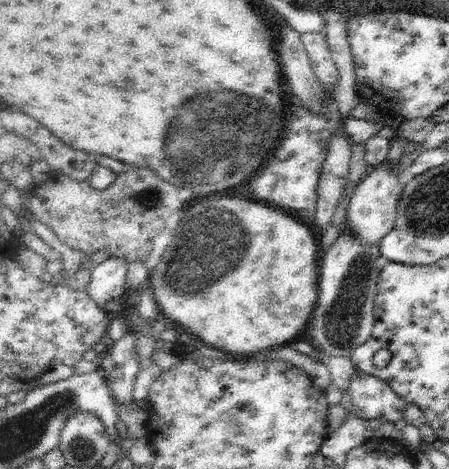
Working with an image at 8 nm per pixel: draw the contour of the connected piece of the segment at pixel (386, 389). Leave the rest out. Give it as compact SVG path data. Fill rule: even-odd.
M359 370L354 375L349 394L354 405L352 410L361 419L382 417L395 423L407 416L409 402L379 376Z

